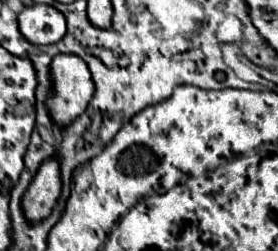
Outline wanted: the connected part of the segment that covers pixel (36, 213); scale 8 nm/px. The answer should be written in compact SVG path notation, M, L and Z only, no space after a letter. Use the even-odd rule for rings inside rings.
M53 155L53 157L49 157L49 159L43 161L43 165L39 167L35 179L31 181L27 193L23 195L25 217L29 221L41 221L41 219L45 219L51 213L51 209L55 207L59 195L61 195L61 163L57 163L57 155Z

